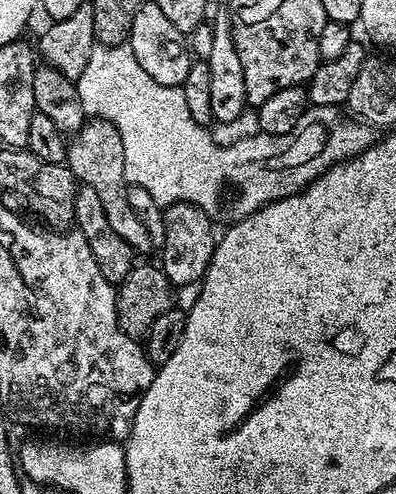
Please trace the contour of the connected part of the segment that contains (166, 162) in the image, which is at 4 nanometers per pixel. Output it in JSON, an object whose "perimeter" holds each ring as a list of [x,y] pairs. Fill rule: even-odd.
{"perimeter":[[[128,44],[95,45],[77,84],[86,115],[111,122],[120,132],[120,140],[124,144],[124,172],[127,183],[146,189],[148,196],[152,196],[152,200],[156,200],[163,208],[173,202],[190,202],[214,216],[217,215],[218,197],[221,196],[222,189],[225,186],[235,186],[239,190],[238,199],[234,202],[235,215],[245,216],[256,212],[261,206],[267,206],[269,202],[287,198],[289,194],[297,194],[315,182],[324,171],[332,169],[338,162],[346,162],[362,154],[376,141],[375,127],[359,122],[353,116],[347,116],[339,107],[310,106],[304,116],[300,116],[296,128],[292,128],[292,132],[284,136],[254,132],[251,138],[242,138],[239,142],[218,146],[217,140],[209,134],[210,130],[198,124],[192,118],[192,113],[188,112],[188,103],[184,100],[182,87],[165,87],[164,84],[152,80],[137,63]]]}

